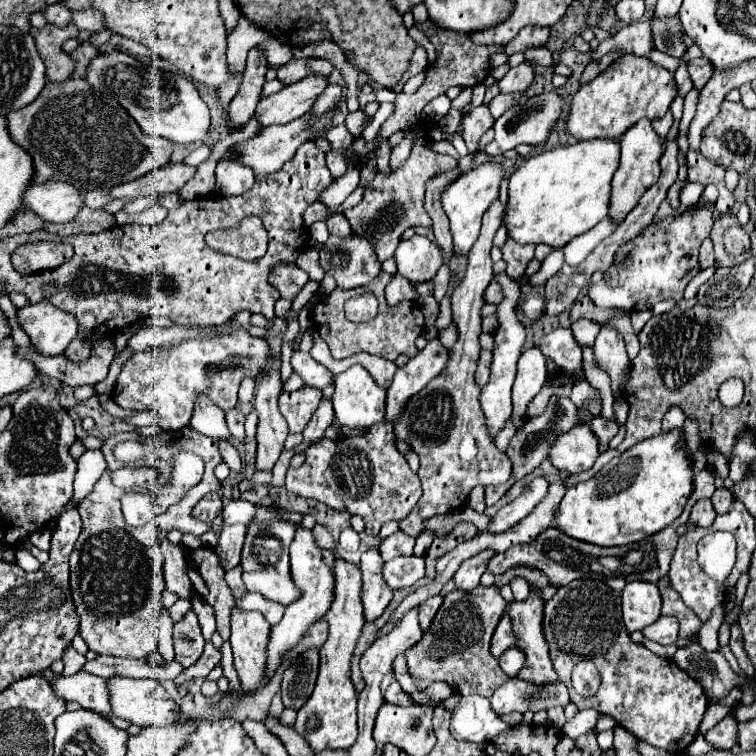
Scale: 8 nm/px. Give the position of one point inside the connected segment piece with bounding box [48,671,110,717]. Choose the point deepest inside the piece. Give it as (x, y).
(90, 691)

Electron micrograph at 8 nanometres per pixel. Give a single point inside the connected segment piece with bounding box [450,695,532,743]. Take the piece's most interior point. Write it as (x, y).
(471, 720)

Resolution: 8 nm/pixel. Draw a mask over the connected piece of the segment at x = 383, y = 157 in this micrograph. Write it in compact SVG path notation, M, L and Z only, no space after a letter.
M388 140L382 141L378 147L377 155L377 166L382 173L387 173L389 168L389 160L391 155L391 146Z

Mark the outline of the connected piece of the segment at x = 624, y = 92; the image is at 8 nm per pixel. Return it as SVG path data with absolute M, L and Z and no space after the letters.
M632 53L622 55L612 61L606 71L576 91L568 117L568 131L580 141L598 137L620 139L622 133L626 133L640 119L662 117L676 95L676 79L668 69L652 63L648 57L638 57Z

